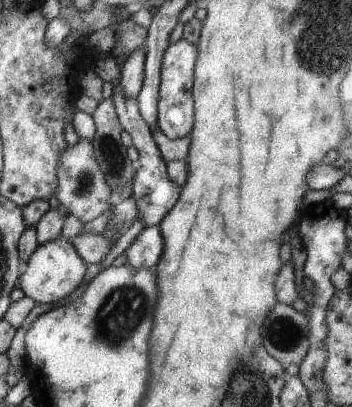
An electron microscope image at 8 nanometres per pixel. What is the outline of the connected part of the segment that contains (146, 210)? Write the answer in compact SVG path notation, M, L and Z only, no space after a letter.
M118 72L118 77L112 81L112 86L113 91L110 100L114 103L121 127L131 136L131 145L138 151L135 173L131 178L131 197L134 199L137 216L140 218L142 226L144 226L144 228L156 226L160 220L162 220L162 216L164 216L164 214L172 208L176 200L178 200L178 186L166 176L166 163L152 138L151 131L148 130L148 126L144 124L144 120L140 118L136 100L128 98L128 96L122 92L122 88L120 88L120 72Z

